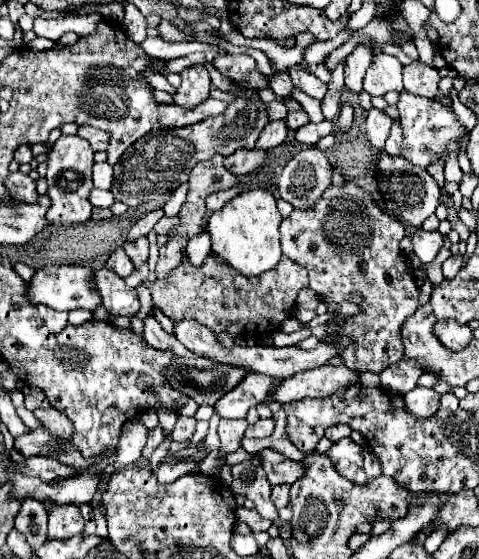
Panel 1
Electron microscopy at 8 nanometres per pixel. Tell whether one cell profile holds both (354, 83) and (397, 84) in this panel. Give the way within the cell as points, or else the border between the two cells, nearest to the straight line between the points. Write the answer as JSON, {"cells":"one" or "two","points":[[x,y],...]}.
{"cells":"two","points":[[363,91],[363,80],[367,68],[369,68],[372,59],[374,58],[374,54]]}

